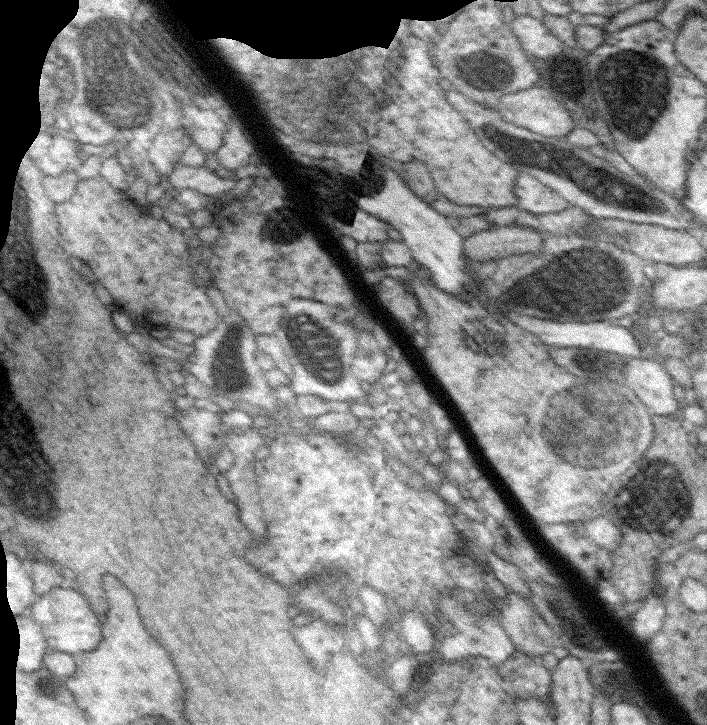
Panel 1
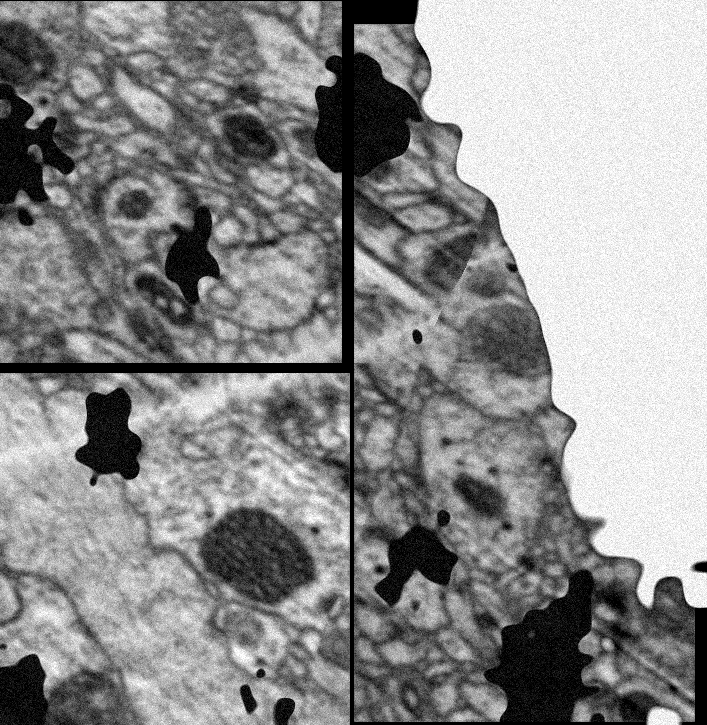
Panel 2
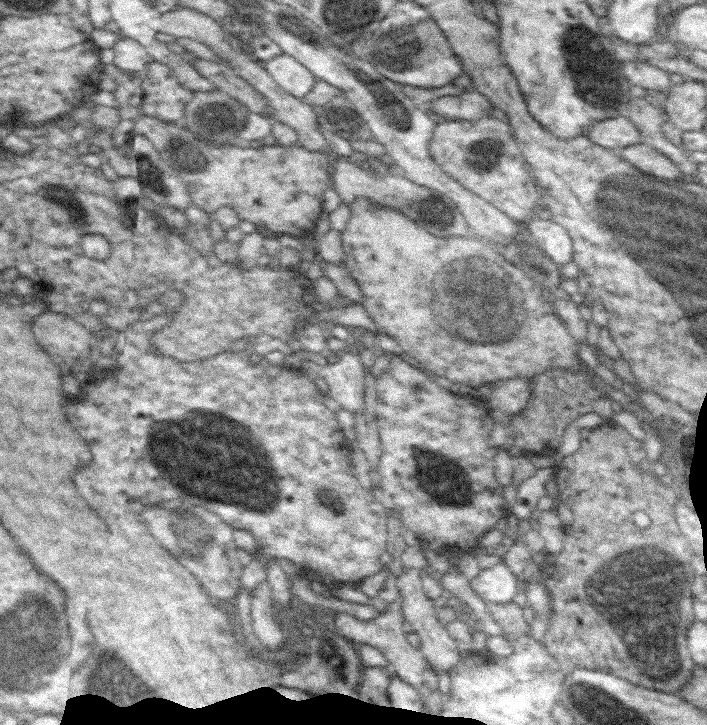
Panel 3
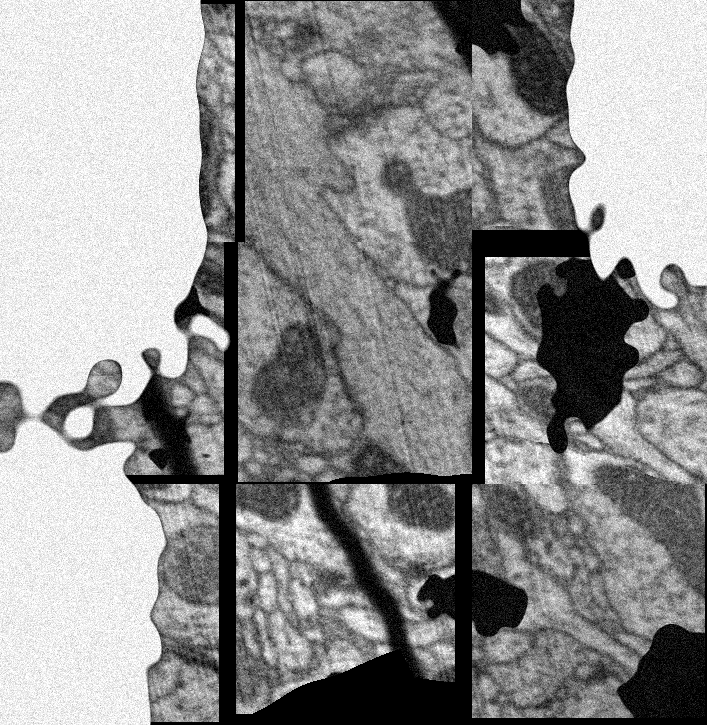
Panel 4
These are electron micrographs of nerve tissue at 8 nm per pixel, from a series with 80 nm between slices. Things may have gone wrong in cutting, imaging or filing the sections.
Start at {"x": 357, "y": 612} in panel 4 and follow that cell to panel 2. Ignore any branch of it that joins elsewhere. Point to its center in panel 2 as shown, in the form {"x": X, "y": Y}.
{"x": 485, "y": 699}

